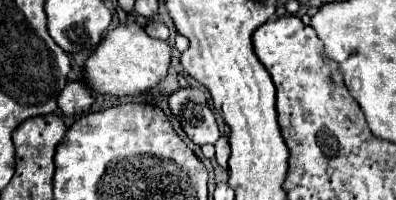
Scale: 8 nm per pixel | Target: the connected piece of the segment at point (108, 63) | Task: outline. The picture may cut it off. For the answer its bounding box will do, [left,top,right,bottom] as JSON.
[82,18,170,96]

